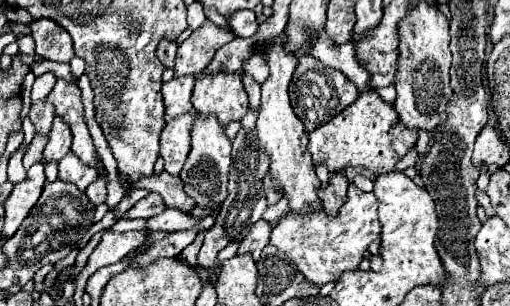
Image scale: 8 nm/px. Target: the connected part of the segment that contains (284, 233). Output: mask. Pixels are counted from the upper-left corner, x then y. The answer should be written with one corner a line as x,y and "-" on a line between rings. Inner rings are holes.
351,184
347,190
347,200
339,208
337,216
331,218
321,206
309,206
301,212
289,212
273,226
269,244
285,252
309,282
323,286
329,280
337,280
345,270
357,268
367,246
379,240
381,230
377,208
379,200
373,192
363,192
355,184

